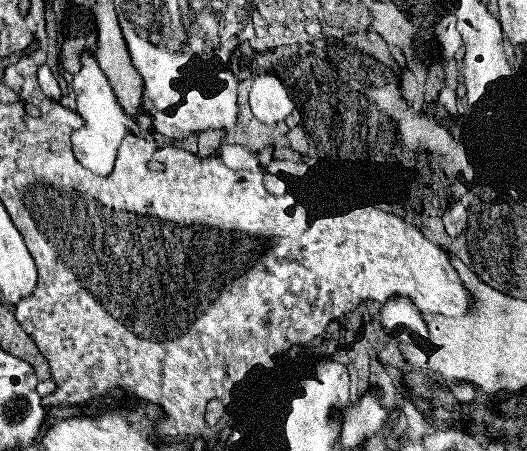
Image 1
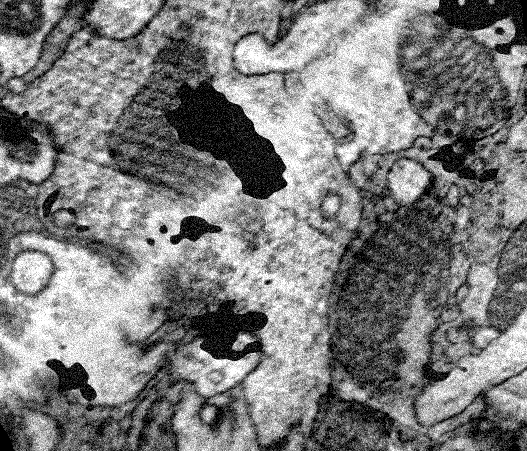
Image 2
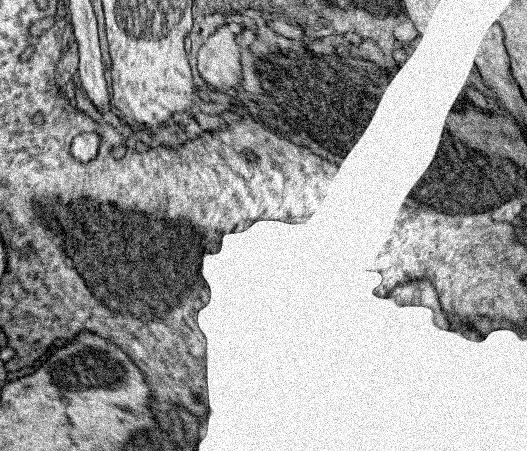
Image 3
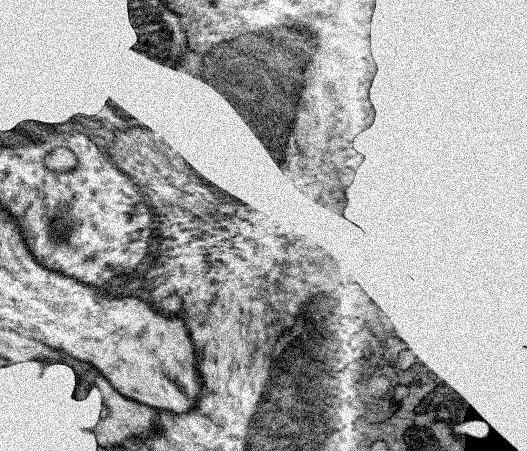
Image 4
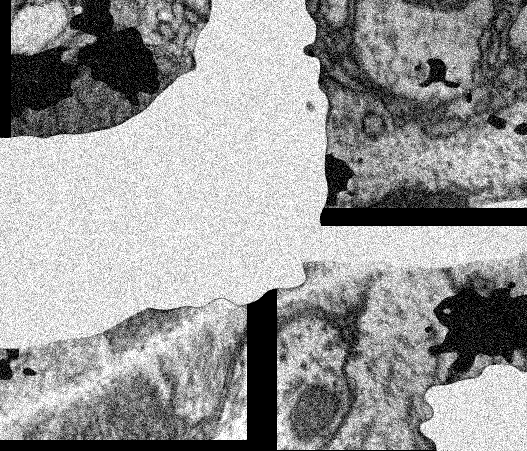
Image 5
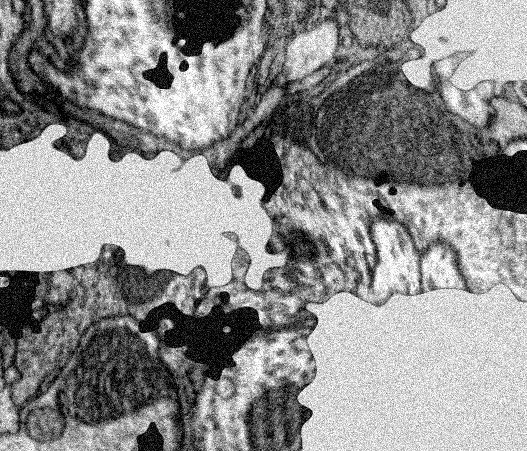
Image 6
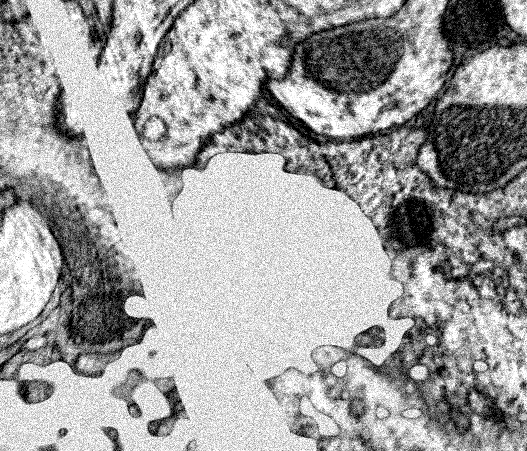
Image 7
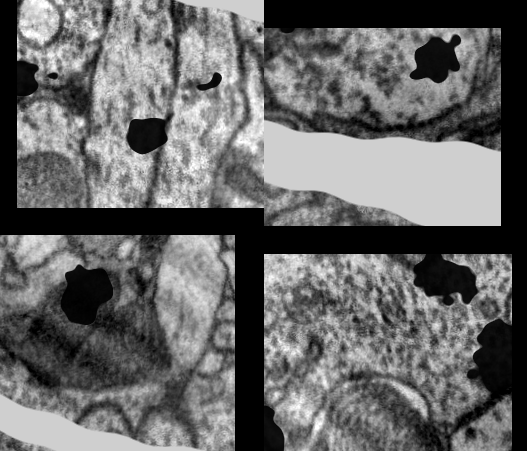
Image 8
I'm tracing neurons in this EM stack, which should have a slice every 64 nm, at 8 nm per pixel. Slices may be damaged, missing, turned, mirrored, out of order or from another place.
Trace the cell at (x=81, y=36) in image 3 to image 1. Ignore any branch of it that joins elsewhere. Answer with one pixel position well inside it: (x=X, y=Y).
(x=95, y=148)

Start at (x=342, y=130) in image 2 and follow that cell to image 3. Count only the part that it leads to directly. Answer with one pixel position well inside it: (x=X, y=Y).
(x=172, y=136)

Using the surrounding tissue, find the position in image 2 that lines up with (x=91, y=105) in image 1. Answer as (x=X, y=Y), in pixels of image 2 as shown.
(x=292, y=35)

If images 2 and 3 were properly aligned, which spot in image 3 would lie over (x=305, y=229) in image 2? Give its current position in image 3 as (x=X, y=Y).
(x=267, y=188)

